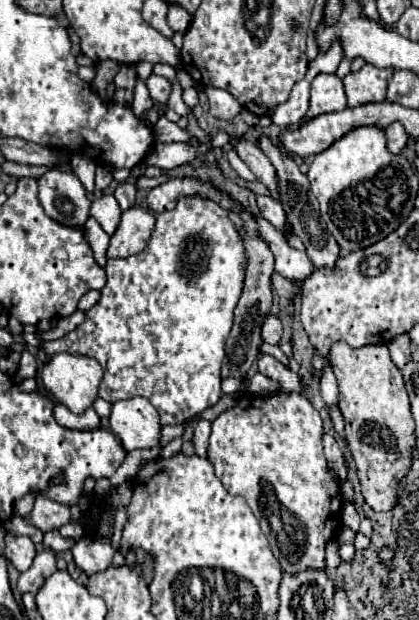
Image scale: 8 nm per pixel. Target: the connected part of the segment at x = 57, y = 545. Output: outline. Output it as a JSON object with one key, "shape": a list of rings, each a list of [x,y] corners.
{"shape":[[[47,533],[45,539],[43,539],[45,545],[49,545],[55,553],[70,550],[75,545],[75,539],[67,539],[67,537],[61,537],[59,533]]]}

